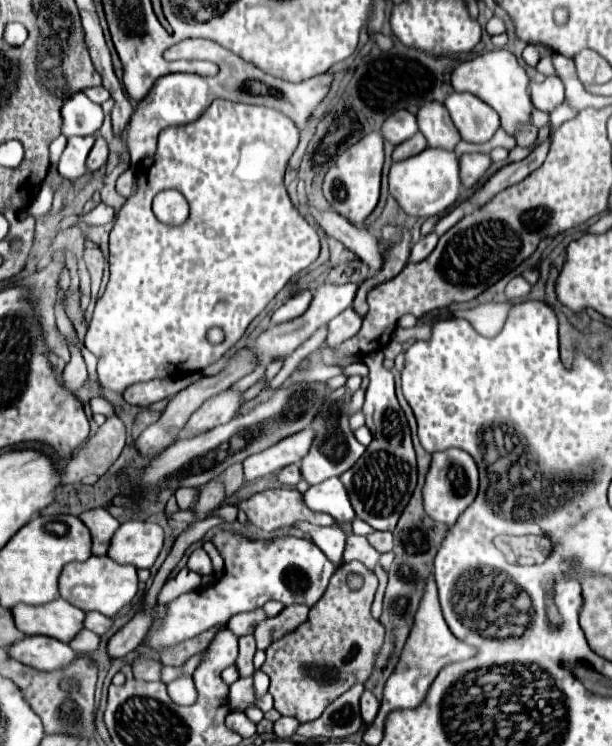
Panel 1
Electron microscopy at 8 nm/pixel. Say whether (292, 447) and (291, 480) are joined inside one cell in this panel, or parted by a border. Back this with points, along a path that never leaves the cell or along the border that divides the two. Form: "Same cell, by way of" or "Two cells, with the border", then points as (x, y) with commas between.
Two cells, with the border (277, 473), (279, 473), (283, 468), (285, 468), (285, 466), (290, 466), (291, 464), (300, 465)

